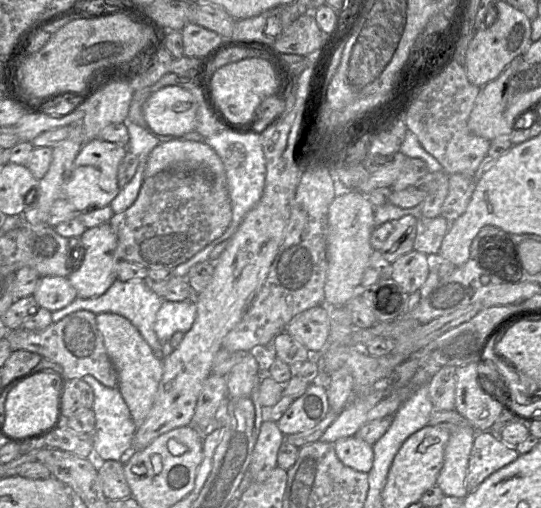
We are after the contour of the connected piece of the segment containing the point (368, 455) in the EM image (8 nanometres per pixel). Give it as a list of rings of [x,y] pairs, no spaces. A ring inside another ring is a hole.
[[[354,435],[343,437],[334,443],[339,460],[347,467],[368,473],[373,465],[373,446]]]

